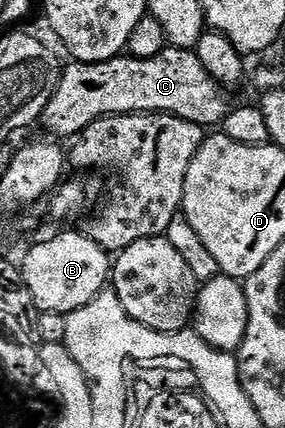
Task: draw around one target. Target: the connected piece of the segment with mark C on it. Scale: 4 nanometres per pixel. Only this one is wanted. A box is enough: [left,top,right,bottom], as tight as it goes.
[39,46,231,138]

